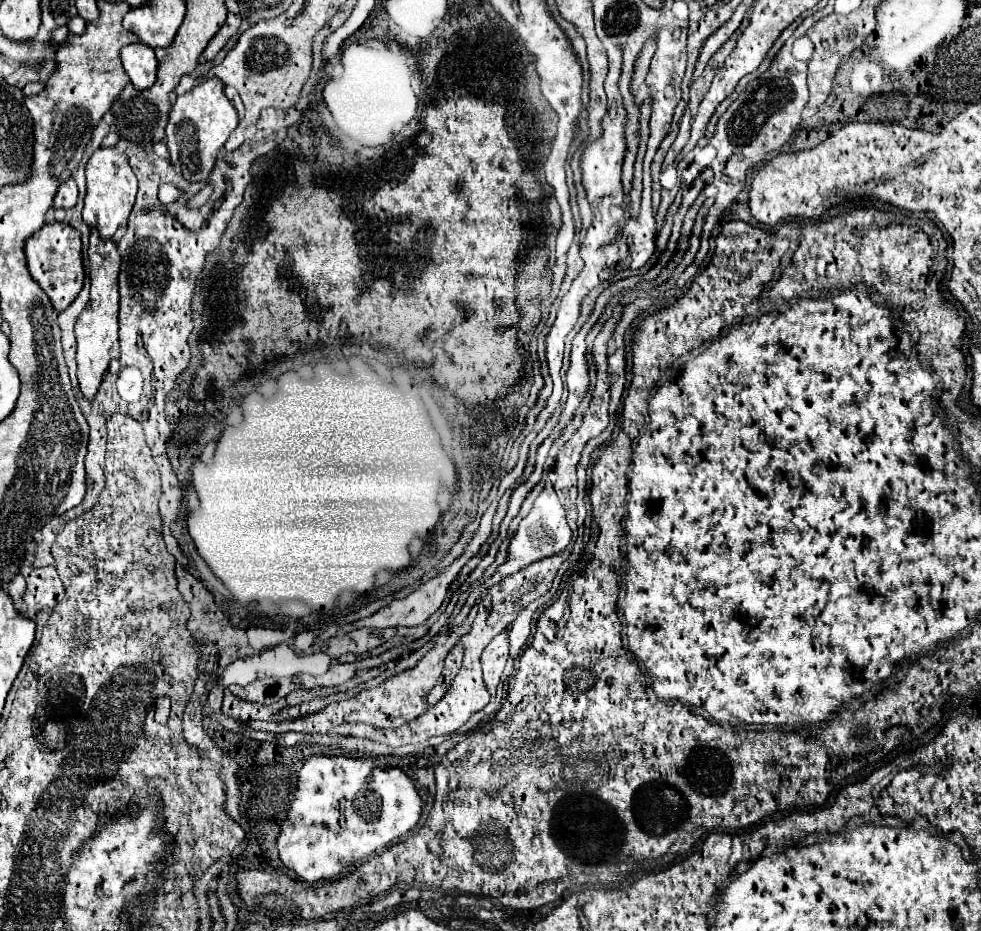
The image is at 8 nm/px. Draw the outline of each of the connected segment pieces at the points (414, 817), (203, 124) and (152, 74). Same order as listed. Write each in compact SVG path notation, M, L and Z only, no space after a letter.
M310 757L298 773L294 801L280 825L278 857L304 883L314 885L392 845L420 819L422 799L408 775L396 767L374 767L372 759Z
M212 77L196 85L190 93L178 95L166 125L166 145L170 149L170 161L176 163L182 177L188 183L206 183L220 149L228 141L230 133L238 127L238 113L234 105L224 95L224 85L220 79Z
M132 43L120 49L122 67L130 79L130 83L144 91L156 81L156 55L154 49L144 43Z

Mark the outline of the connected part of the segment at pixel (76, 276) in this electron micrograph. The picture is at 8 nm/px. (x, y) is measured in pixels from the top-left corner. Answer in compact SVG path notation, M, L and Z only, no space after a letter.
M58 221L48 223L40 231L36 231L32 237L28 237L28 243L24 245L24 253L26 253L28 271L32 279L48 295L48 299L54 305L54 311L62 313L76 299L84 283L80 231L76 231L68 223L58 223Z

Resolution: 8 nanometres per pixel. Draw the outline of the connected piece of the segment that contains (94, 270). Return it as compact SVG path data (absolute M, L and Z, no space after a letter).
M90 227L90 301L86 309L80 313L76 323L76 339L78 339L78 381L80 389L86 395L86 399L92 399L102 383L102 377L110 365L112 359L120 357L120 345L118 345L118 273L122 257L118 253L118 247L112 239L104 241L100 239L98 231Z

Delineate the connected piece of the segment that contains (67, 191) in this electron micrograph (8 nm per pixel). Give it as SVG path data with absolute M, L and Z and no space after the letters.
M68 179L68 181L64 181L64 183L58 187L58 193L56 193L56 197L54 197L52 207L54 207L54 209L70 209L70 207L76 205L76 199L78 199L76 183L74 183L74 179Z

